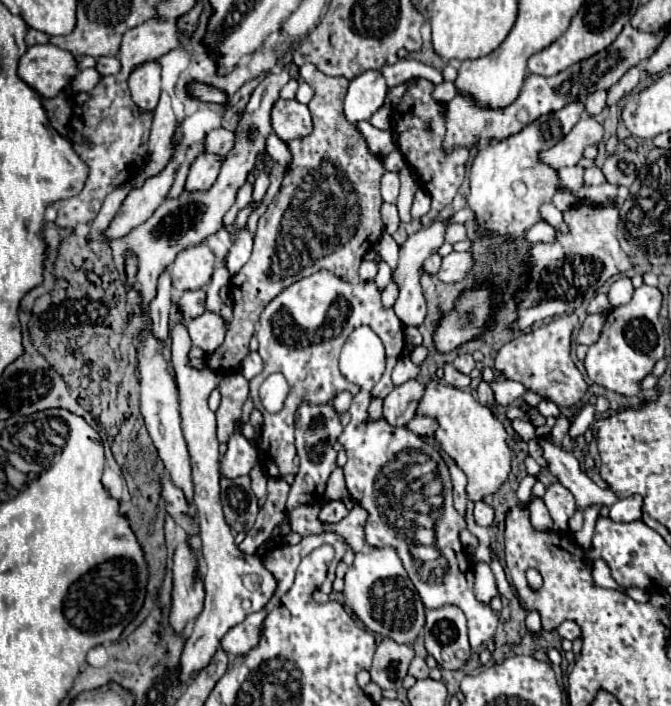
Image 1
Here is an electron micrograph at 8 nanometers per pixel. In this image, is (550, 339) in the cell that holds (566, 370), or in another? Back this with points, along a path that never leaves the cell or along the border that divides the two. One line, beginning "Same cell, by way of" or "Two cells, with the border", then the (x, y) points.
Same cell, by way of (560, 354)

